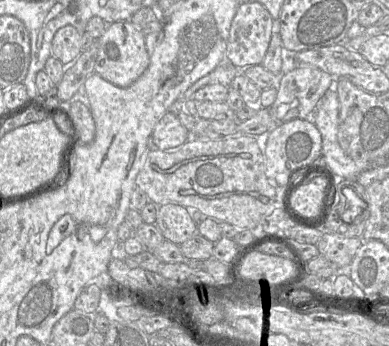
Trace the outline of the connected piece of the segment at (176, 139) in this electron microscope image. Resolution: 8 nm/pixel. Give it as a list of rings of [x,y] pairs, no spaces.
[[[168,111],[156,124],[152,136],[158,149],[174,150],[190,139],[190,132],[176,114]]]

